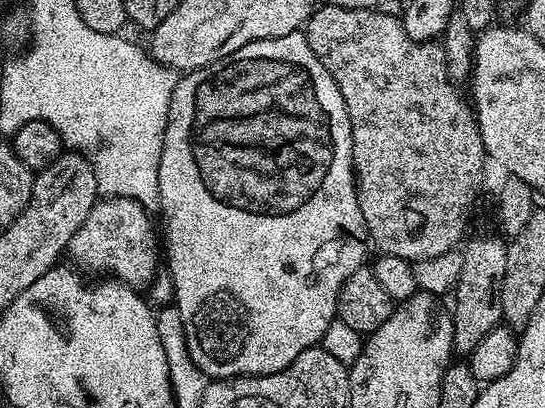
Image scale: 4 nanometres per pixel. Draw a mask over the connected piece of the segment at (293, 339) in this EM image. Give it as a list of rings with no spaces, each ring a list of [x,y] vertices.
[[[301,31],[292,33],[291,35],[279,35],[275,39],[252,41],[243,47],[239,47],[239,51],[235,51],[231,55],[227,55],[223,59],[211,63],[207,67],[188,70],[182,77],[185,78],[180,78],[177,81],[177,86],[171,95],[171,103],[169,104],[169,122],[165,124],[165,134],[163,135],[161,154],[159,155],[159,195],[157,196],[157,200],[159,202],[159,210],[161,209],[161,217],[165,220],[165,233],[163,229],[163,257],[164,260],[165,257],[169,260],[169,277],[173,280],[173,297],[177,300],[175,311],[179,315],[179,319],[183,321],[183,335],[187,343],[187,351],[191,355],[195,367],[199,367],[199,371],[209,379],[262,377],[263,375],[278,373],[289,366],[303,351],[320,346],[327,327],[331,327],[331,323],[337,316],[337,300],[339,299],[339,291],[343,287],[343,283],[347,283],[350,275],[356,269],[362,268],[366,264],[365,245],[367,246],[367,242],[369,241],[369,232],[365,230],[363,211],[359,211],[357,182],[353,172],[351,123],[347,115],[347,107],[343,103],[343,95],[339,91],[335,79],[329,74],[327,67],[323,67],[323,63],[315,55],[315,51],[311,51],[304,32]]]

